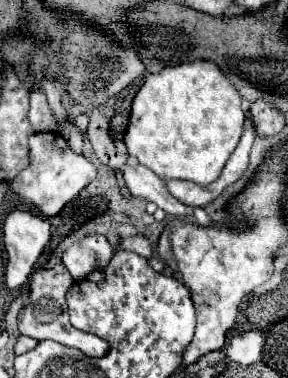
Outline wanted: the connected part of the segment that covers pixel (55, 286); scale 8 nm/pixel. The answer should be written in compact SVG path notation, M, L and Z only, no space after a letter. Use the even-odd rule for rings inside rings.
M58 264L50 270L38 270L32 274L30 280L30 302L24 306L24 312L18 314L18 330L24 336L30 336L34 340L54 340L60 342L64 346L72 346L82 350L86 356L92 358L100 358L108 352L108 344L88 332L80 332L76 328L72 328L70 320L68 320L68 306L66 306L66 294L68 288L74 284L70 272L64 268L64 264Z

